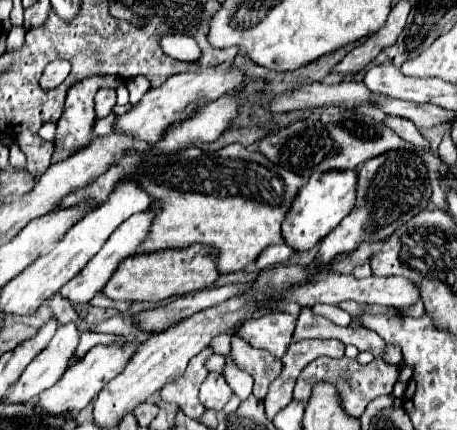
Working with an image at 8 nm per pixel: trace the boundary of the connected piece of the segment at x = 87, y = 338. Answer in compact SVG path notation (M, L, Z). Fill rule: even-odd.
M92 331L82 332L74 356L78 357L77 359L80 359L96 345L103 344L108 346L115 342L123 344L125 338L114 334L95 333Z

